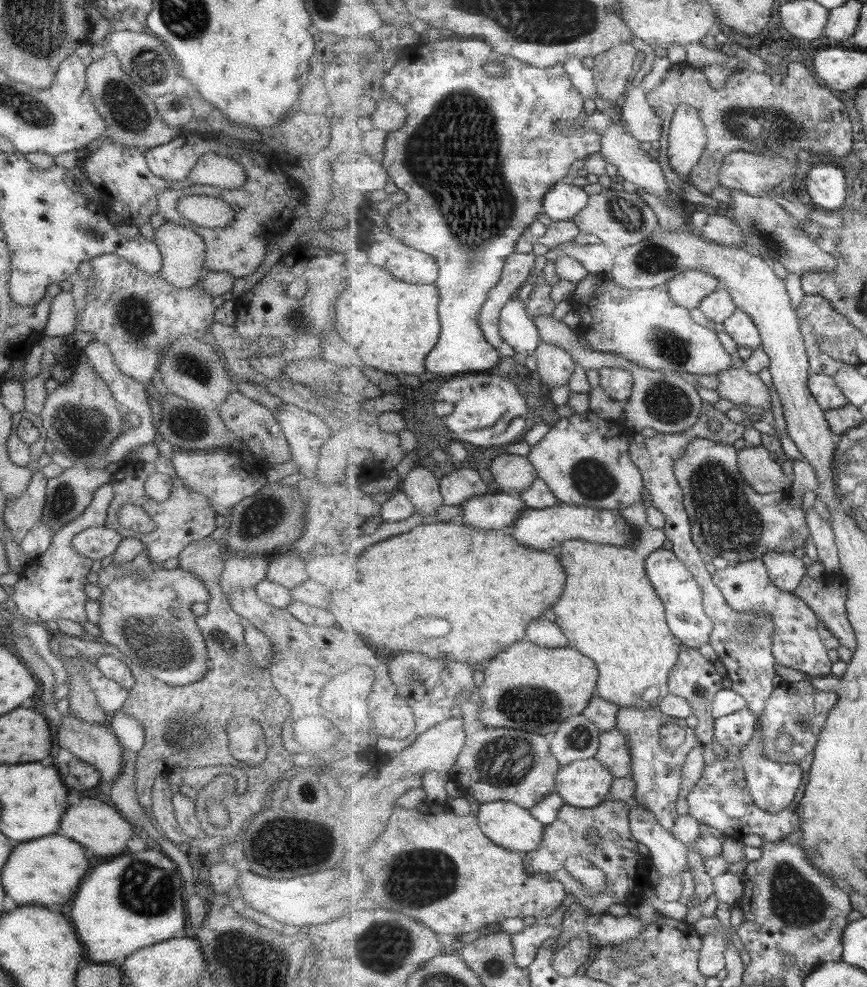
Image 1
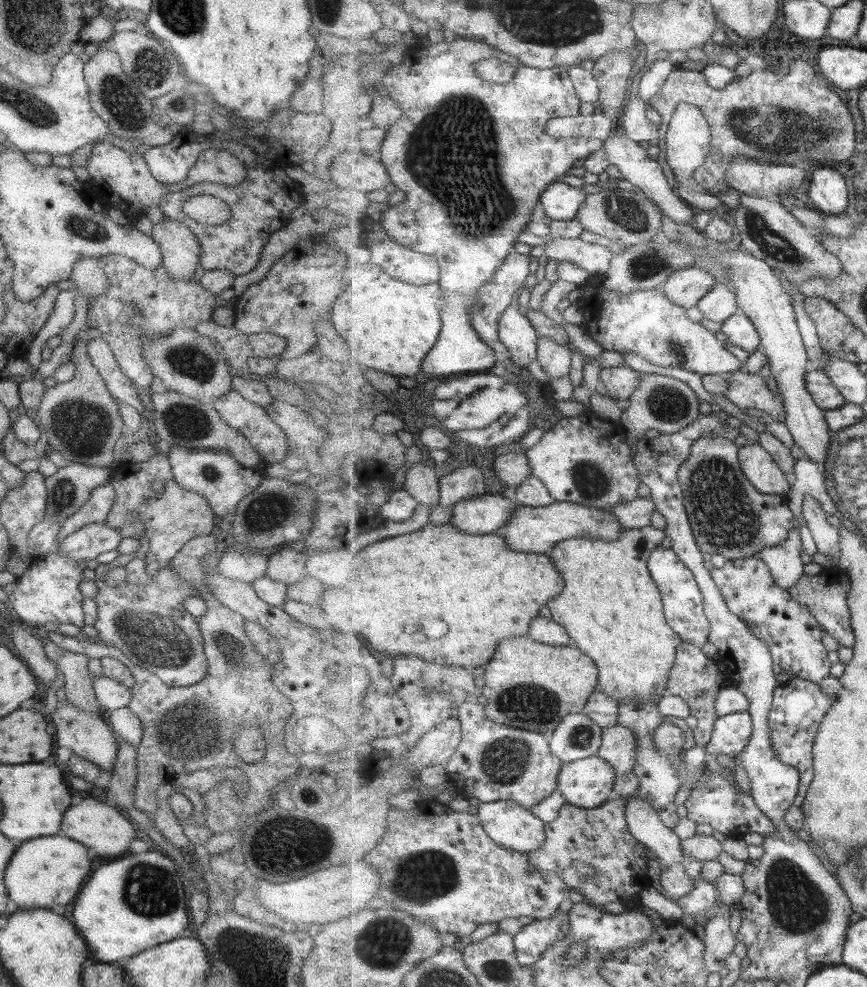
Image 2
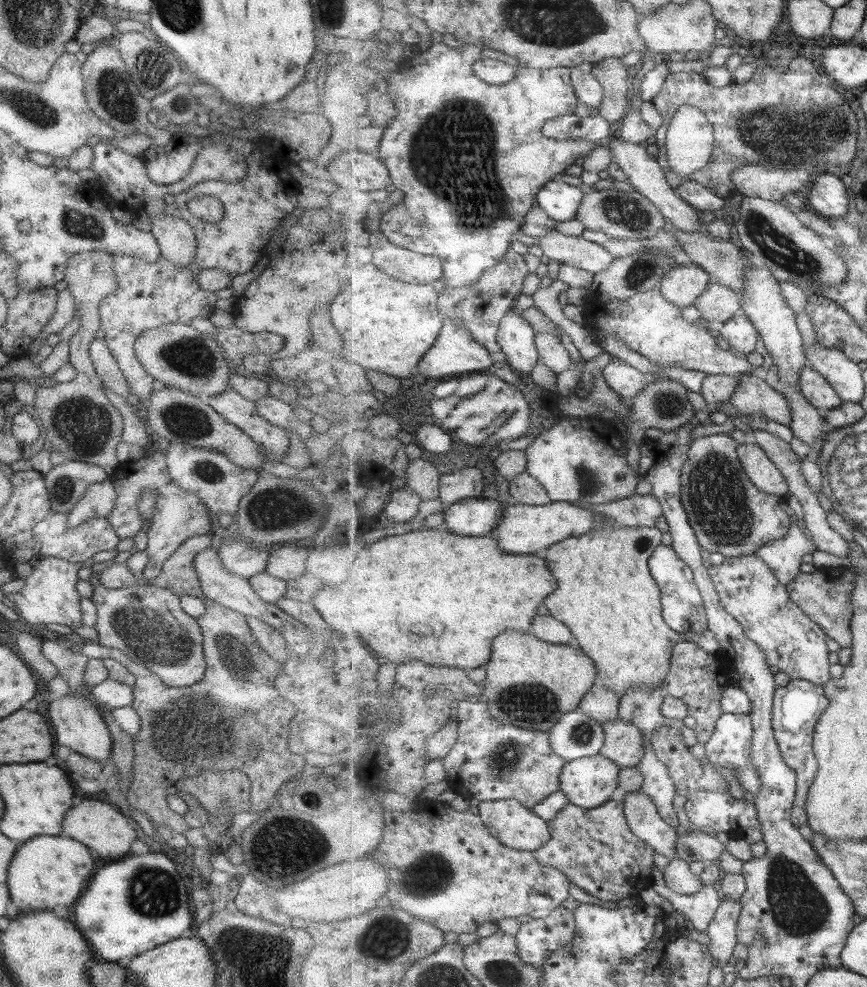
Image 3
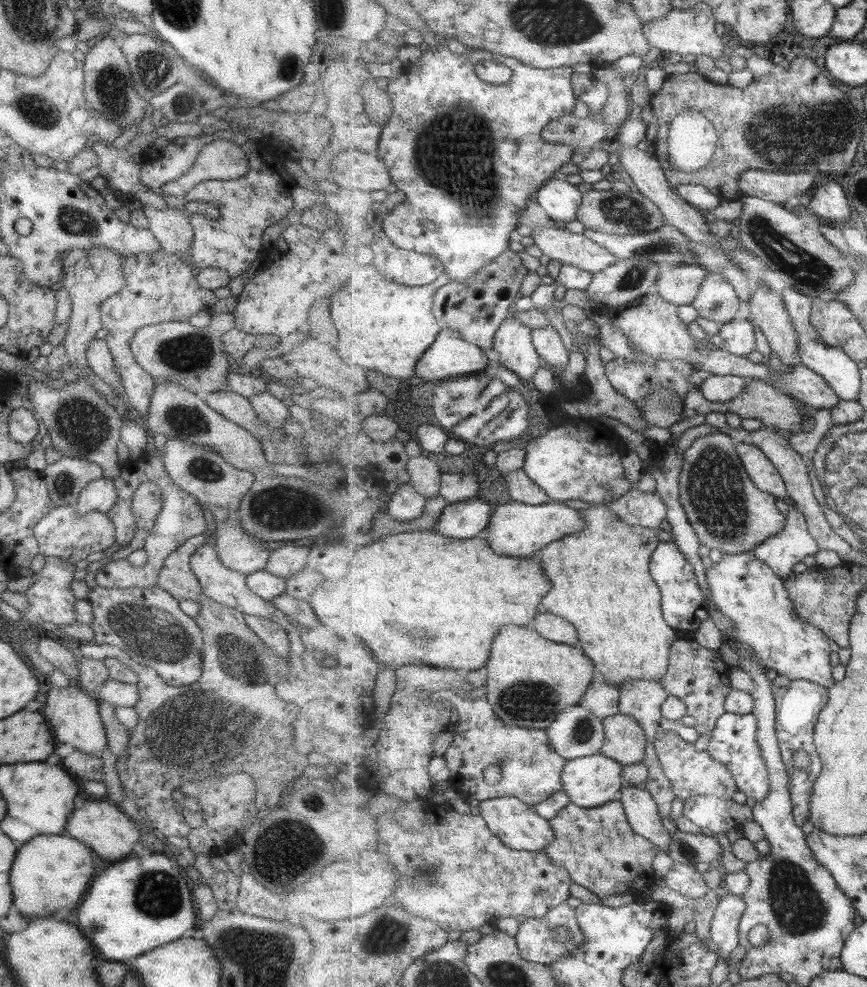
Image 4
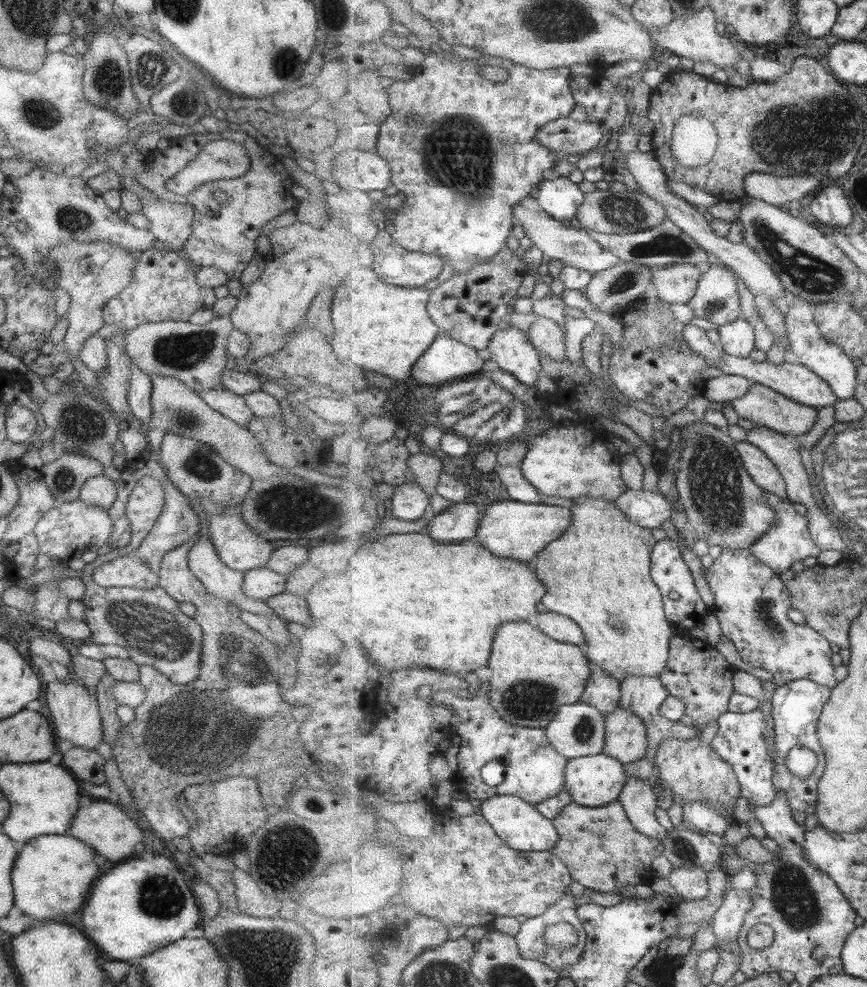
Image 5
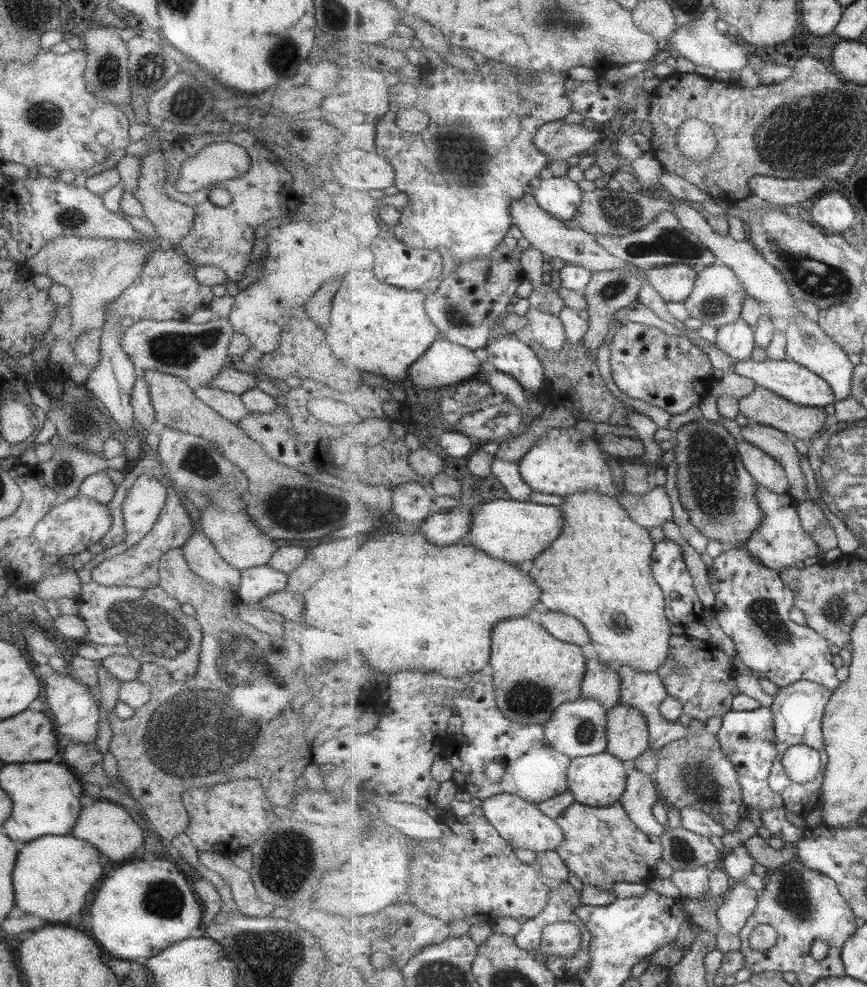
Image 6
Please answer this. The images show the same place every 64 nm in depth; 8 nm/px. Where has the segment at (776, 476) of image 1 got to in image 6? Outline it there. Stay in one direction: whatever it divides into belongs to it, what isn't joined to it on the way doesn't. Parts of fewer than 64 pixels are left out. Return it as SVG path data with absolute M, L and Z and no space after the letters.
M742 439L739 440L738 449L747 470L755 477L759 485L780 495L788 494L790 476L781 461Z

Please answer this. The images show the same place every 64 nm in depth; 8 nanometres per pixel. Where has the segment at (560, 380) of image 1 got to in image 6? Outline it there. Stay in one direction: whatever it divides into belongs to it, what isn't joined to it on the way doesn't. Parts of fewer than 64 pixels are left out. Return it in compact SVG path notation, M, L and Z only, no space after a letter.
M529 306L525 315L528 318L528 328L532 331L533 340L555 352L563 348L566 343L565 328L557 316L532 306Z

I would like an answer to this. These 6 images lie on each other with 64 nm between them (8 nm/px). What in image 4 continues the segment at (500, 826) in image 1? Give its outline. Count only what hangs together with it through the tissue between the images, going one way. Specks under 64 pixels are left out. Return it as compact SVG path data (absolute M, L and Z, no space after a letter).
M504 796L482 801L479 804L481 815L494 832L493 841L519 850L543 851L555 842L556 836L550 820L542 817L534 805L527 804L519 797Z

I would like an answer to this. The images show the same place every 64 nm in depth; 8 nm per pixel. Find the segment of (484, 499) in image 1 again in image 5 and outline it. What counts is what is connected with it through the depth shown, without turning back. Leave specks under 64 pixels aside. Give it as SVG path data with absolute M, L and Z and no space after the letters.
M466 501L453 503L449 510L429 519L427 534L447 544L475 539L485 509Z

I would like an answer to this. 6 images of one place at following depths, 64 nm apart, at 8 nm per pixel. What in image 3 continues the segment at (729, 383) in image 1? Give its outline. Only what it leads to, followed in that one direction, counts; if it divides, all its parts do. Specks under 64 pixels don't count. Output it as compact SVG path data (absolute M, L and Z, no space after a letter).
M743 374L739 376L740 385L731 397L740 414L752 418L774 421L789 428L792 426L792 408L783 393L773 390L762 374Z

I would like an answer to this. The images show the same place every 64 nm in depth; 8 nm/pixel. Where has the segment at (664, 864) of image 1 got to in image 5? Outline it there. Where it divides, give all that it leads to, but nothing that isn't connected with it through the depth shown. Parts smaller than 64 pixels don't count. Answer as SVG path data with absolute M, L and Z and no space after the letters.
M631 775L620 796L620 801L639 832L663 842L668 830L659 824L655 816L655 810L659 805L658 795L651 779Z

